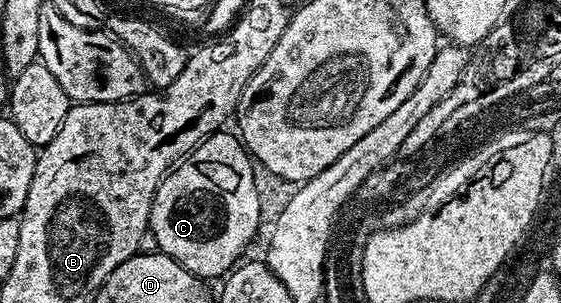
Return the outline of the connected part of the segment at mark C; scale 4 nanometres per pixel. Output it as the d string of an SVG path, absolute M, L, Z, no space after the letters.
M218 132L204 138L161 179L149 213L148 233L155 236L158 251L174 258L202 280L228 275L238 265L240 254L248 248L249 241L261 226L261 198L257 195L251 155L236 133L225 133Z

